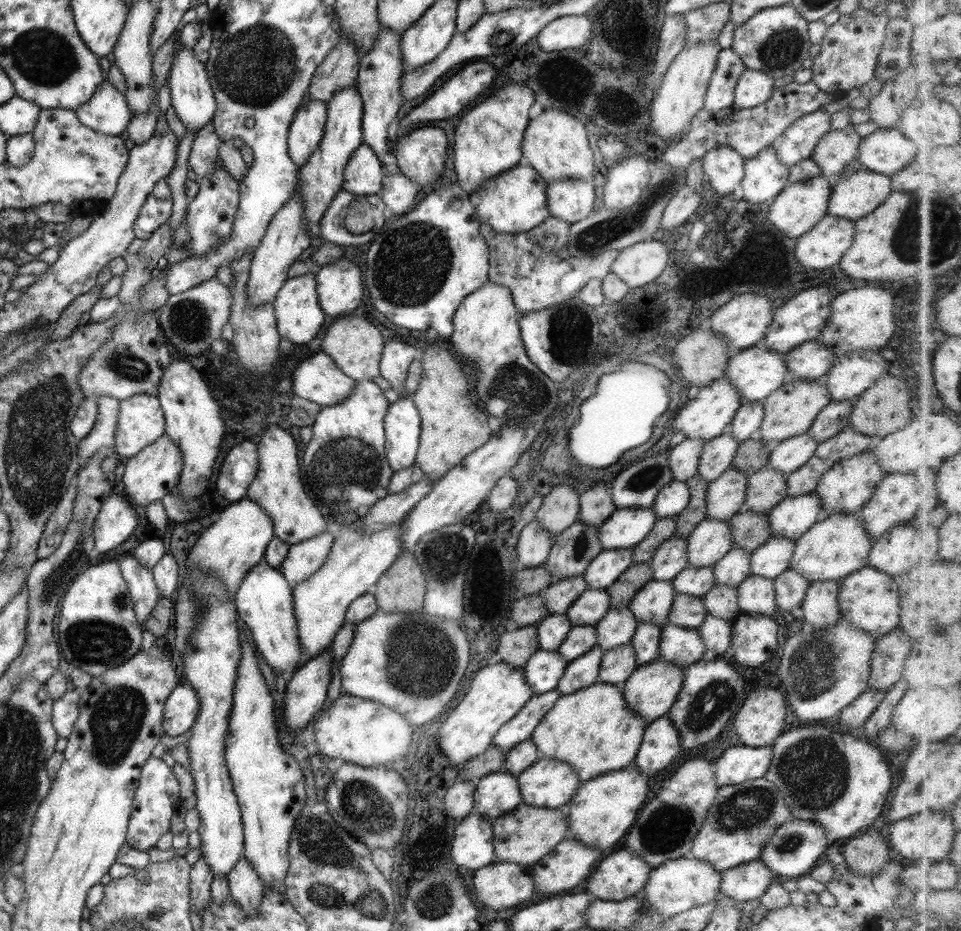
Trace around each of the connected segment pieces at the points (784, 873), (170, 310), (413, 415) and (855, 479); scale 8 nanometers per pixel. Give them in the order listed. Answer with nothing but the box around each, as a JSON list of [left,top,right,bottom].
[[759,819,827,880],[154,277,231,356],[383,398,420,472],[813,451,884,514]]

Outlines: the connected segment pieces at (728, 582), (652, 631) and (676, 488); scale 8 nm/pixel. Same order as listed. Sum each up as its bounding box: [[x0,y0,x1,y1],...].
[[713,548,751,587],[630,623,661,666],[650,480,689,519]]

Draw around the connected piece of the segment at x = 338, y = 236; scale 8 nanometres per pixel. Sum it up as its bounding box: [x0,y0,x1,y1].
[319,190,386,246]

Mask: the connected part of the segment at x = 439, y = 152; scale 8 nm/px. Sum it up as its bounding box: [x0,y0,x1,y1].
[392,127,447,187]

